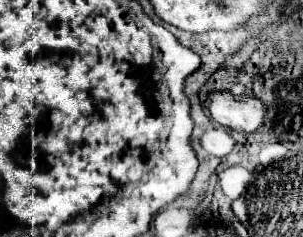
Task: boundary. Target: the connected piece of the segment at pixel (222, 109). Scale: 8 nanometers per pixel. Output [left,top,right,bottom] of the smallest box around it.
[208,91,264,133]

